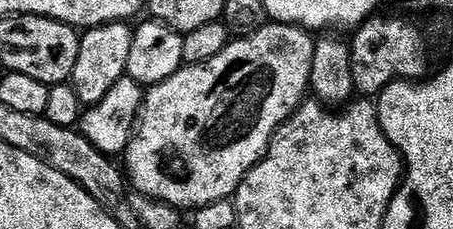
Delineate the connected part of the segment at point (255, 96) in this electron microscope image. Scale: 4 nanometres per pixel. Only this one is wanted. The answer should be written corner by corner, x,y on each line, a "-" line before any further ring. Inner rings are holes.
271,21
268,22
266,27
244,34
242,37
232,38
231,44
221,53
217,53
217,57
213,57
213,61
184,65
180,71
173,73
173,77
169,77
169,81
161,81
155,87
150,88
146,92
143,101
143,110
139,112
137,130
125,152
125,160
127,159
127,167
125,163
125,169
129,174
134,190
136,187
137,190
141,191
139,193
142,196
148,199
159,200
178,209
186,209
185,207
198,209
200,207
209,207
213,203
230,200
235,192
239,190
239,186
243,183
243,178
263,160
268,147
271,145
271,138
275,136
279,126
289,116
294,115
308,98
311,85
311,70
313,69
314,48
315,39
310,30
296,27
294,23

